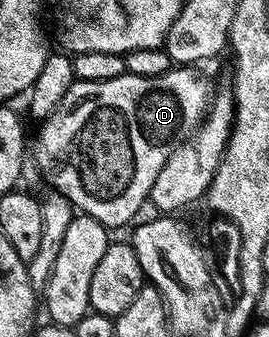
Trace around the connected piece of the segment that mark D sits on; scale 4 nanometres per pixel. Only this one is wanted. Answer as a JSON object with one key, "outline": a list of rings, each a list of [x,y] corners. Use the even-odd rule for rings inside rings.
{"outline":[[[171,68],[159,76],[135,76],[126,72],[115,80],[103,80],[102,82],[74,81],[73,87],[63,96],[63,100],[51,112],[51,116],[40,123],[41,131],[37,134],[37,143],[34,146],[32,143],[31,146],[31,153],[39,162],[44,181],[56,193],[66,194],[80,213],[91,215],[95,220],[102,222],[106,228],[114,228],[113,226],[128,227],[131,223],[131,216],[138,211],[140,205],[147,201],[151,192],[151,184],[155,184],[155,176],[159,176],[159,168],[163,168],[163,164],[167,164],[167,156],[171,147],[178,142],[184,142],[196,130],[202,118],[205,117],[205,111],[209,109],[211,101],[209,86],[193,70],[196,69]]]}

